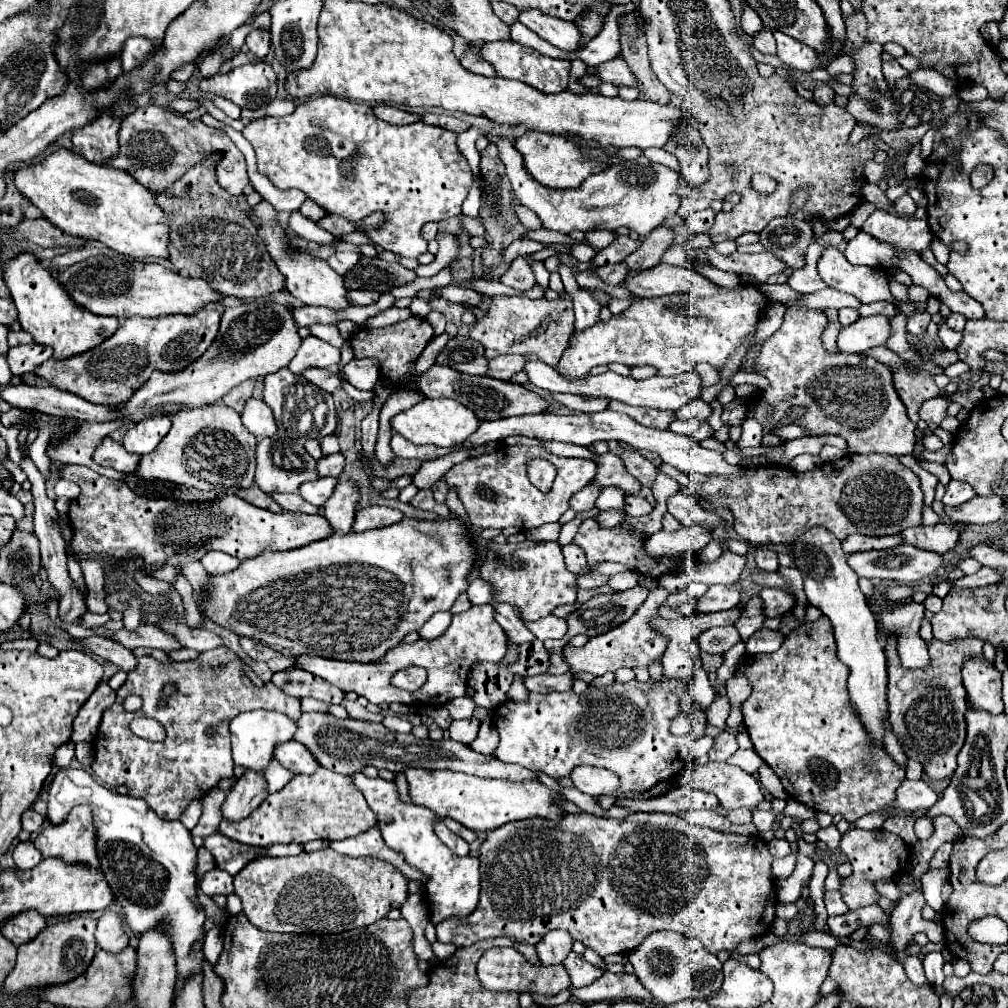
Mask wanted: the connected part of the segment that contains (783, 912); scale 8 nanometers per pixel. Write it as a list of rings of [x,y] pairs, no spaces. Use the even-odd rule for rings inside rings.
[[[779,903],[776,905],[776,917],[791,921],[797,914],[798,908],[795,903]]]

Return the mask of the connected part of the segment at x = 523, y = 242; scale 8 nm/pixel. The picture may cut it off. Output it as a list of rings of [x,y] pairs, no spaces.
[[[519,237],[517,241],[513,241],[507,249],[505,249],[505,261],[509,263],[511,257],[519,257],[519,255],[525,255],[525,253],[535,253],[535,251],[541,251],[543,245],[529,239],[529,237]]]

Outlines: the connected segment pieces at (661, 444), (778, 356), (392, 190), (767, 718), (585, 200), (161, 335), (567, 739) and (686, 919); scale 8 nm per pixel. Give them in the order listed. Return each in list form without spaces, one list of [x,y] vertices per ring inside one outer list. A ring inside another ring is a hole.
[[[601,411],[601,413],[573,413],[573,415],[557,415],[557,413],[535,413],[535,415],[517,415],[517,417],[507,417],[507,419],[497,419],[497,421],[483,421],[479,429],[469,437],[465,443],[479,447],[487,441],[501,441],[511,435],[525,435],[525,437],[535,437],[543,441],[563,441],[563,443],[575,443],[575,445],[591,445],[595,441],[625,441],[633,445],[639,451],[651,451],[657,453],[665,463],[673,465],[679,471],[685,473],[701,473],[701,475],[739,475],[741,469],[737,465],[729,465],[721,453],[703,449],[697,441],[693,441],[687,435],[675,435],[671,431],[661,431],[661,429],[649,429],[639,425],[635,419],[631,419],[625,413],[615,413],[615,411]]]
[[[789,307],[785,311],[783,325],[763,341],[759,355],[753,361],[753,371],[769,379],[769,387],[761,389],[755,401],[747,401],[747,417],[757,419],[763,427],[773,429],[781,419],[789,415],[793,407],[803,407],[805,413],[801,419],[795,419],[795,425],[803,427],[807,435],[841,435],[849,443],[851,453],[887,453],[887,455],[907,455],[913,453],[915,447],[915,423],[907,417],[905,405],[899,399],[893,387],[893,373],[887,365],[879,363],[875,357],[843,353],[829,353],[823,347],[821,335],[827,329],[829,319],[823,311]]]
[[[335,95],[309,99],[307,105],[299,105],[287,117],[263,117],[251,121],[243,129],[243,137],[257,153],[261,173],[269,175],[269,179],[273,179],[273,183],[281,189],[301,189],[309,199],[323,207],[325,213],[341,215],[349,221],[363,221],[373,211],[383,211],[385,223],[377,231],[369,231],[369,239],[373,245],[403,257],[417,259],[427,251],[427,247],[419,247],[421,227],[429,221],[457,217],[473,183],[471,167],[457,149],[455,131],[425,123],[401,127],[391,125],[381,121],[371,107],[349,103]]]
[[[821,617],[815,623],[799,625],[793,633],[785,635],[783,645],[773,653],[745,655],[743,675],[753,689],[749,699],[741,703],[743,721],[753,741],[753,749],[779,775],[791,799],[813,811],[831,815],[841,813],[849,823],[877,811],[877,807],[885,807],[885,803],[893,799],[897,787],[905,779],[905,767],[899,767],[885,749],[877,753],[875,763],[861,763],[861,759],[865,759],[865,731],[861,731],[861,723],[857,723],[857,711],[849,707],[849,691],[845,687],[847,671],[837,659],[829,619]]]
[[[497,137],[495,141],[499,149],[499,157],[505,163],[507,177],[513,185],[517,199],[533,209],[541,219],[545,229],[555,229],[561,233],[573,231],[593,231],[607,229],[617,231],[621,227],[637,233],[639,237],[649,235],[655,227],[659,227],[665,217],[677,213],[679,209],[679,173],[665,165],[651,163],[647,157],[639,157],[635,161],[623,161],[619,165],[611,165],[607,171],[591,175],[577,189],[549,189],[537,183],[525,169],[523,155],[513,147],[507,137]]]
[[[203,309],[197,315],[169,315],[161,319],[129,317],[119,329],[91,351],[69,359],[47,359],[35,369],[35,375],[53,387],[75,393],[95,405],[121,405],[133,395],[155,369],[177,371],[185,363],[199,359],[213,343],[219,329],[221,309]]]
[[[629,681],[629,683],[611,683],[607,687],[593,687],[583,695],[577,695],[573,691],[567,693],[529,693],[527,701],[505,701],[501,707],[497,707],[493,719],[497,723],[501,741],[497,747],[497,759],[505,763],[519,763],[529,767],[531,771],[547,773],[553,779],[569,777],[571,771],[579,765],[597,765],[607,767],[611,771],[617,771],[621,775],[621,787],[613,793],[613,797],[623,797],[631,791],[647,791],[653,785],[657,785],[663,779],[669,779],[671,775],[679,773],[681,769],[691,763],[691,745],[695,739],[701,737],[701,713],[691,715],[691,731],[687,735],[673,735],[669,731],[671,721],[681,711],[679,699],[689,691],[689,685],[685,683],[663,683],[657,681]]]
[[[565,813],[559,821],[541,819],[541,817],[511,821],[511,823],[505,823],[499,829],[489,833],[487,841],[481,845],[479,861],[481,861],[481,899],[479,899],[477,911],[473,911],[473,915],[469,915],[465,919],[447,919],[445,923],[439,923],[437,925],[437,941],[441,941],[441,943],[453,943],[457,947],[467,947],[467,945],[473,945],[481,939],[505,935],[509,939],[517,939],[519,943],[537,945],[547,935],[547,931],[565,929],[577,941],[585,943],[585,947],[593,949],[599,957],[605,957],[611,953],[629,953],[645,939],[645,935],[659,931],[659,929],[671,929],[671,931],[683,933],[685,937],[695,937],[705,945],[705,949],[719,953],[721,949],[735,951],[735,947],[741,941],[765,935],[775,919],[777,897],[775,897],[775,883],[771,879],[773,857],[771,857],[765,841],[757,835],[745,837],[745,835],[713,831],[707,827],[697,827],[679,815],[671,817],[671,815],[661,815],[661,813],[631,813],[623,819],[605,819],[605,817],[597,817],[591,813],[579,813],[579,815]]]

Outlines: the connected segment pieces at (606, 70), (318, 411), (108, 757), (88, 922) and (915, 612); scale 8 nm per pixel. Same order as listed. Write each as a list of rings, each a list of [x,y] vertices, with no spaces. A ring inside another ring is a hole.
[[[617,57],[617,59],[611,59],[603,65],[597,67],[597,75],[601,77],[601,81],[607,81],[607,83],[613,83],[617,87],[623,87],[623,85],[629,85],[629,87],[639,87],[637,83],[637,77],[633,75],[633,71],[629,69],[629,65]]]
[[[287,367],[265,375],[263,401],[273,409],[277,429],[291,439],[323,439],[335,431],[335,403],[327,391],[309,383],[301,375],[293,375]]]
[[[225,645],[183,663],[163,663],[153,657],[137,657],[135,669],[129,671],[127,681],[121,685],[121,689],[117,689],[115,703],[103,711],[99,723],[95,737],[95,761],[91,765],[99,781],[107,783],[109,787],[127,785],[129,795],[147,799],[149,807],[153,807],[159,817],[175,821],[191,801],[207,795],[207,791],[217,785],[219,779],[233,777],[235,763],[231,759],[229,741],[229,723],[233,717],[253,709],[279,711],[293,721],[299,721],[301,717],[301,701],[297,697],[283,693],[271,681],[257,687],[245,675],[243,667],[245,663]],[[167,683],[175,685],[175,691],[171,691],[165,705],[161,705],[159,701]],[[131,693],[143,699],[143,707],[135,713],[127,713],[123,709],[123,699]],[[139,715],[157,719],[165,727],[167,739],[153,743],[133,735],[129,731],[129,723]],[[207,727],[215,727],[217,735],[209,737],[205,733]]]
[[[79,915],[67,921],[51,921],[47,927],[31,939],[29,943],[19,945],[17,965],[5,979],[5,991],[7,993],[23,993],[25,989],[39,989],[45,985],[57,985],[67,983],[69,979],[75,979],[89,967],[97,943],[95,943],[95,925],[97,921],[89,915]]]
[[[905,601],[891,603],[887,609],[879,611],[879,625],[887,631],[887,637],[895,637],[897,655],[901,659],[901,667],[905,669],[921,669],[931,663],[927,641],[919,635],[919,625],[923,619],[923,605]]]

